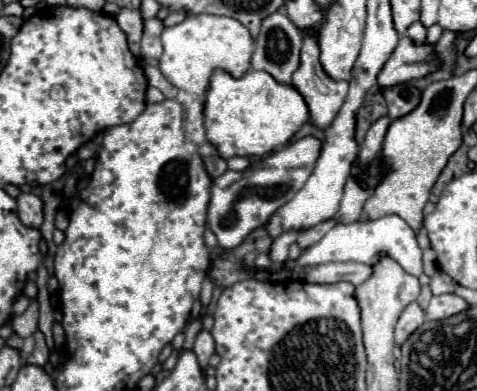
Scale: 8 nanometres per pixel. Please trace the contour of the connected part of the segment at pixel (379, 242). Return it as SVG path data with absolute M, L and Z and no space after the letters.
M364 212L360 219L353 223L337 223L321 241L307 249L301 249L301 255L295 261L287 259L283 265L285 269L315 267L329 261L357 261L375 265L379 263L379 255L387 255L389 259L397 261L409 275L419 277L423 273L423 251L417 243L415 231L407 225L407 221L403 221L399 215L383 215L379 219L368 219Z

